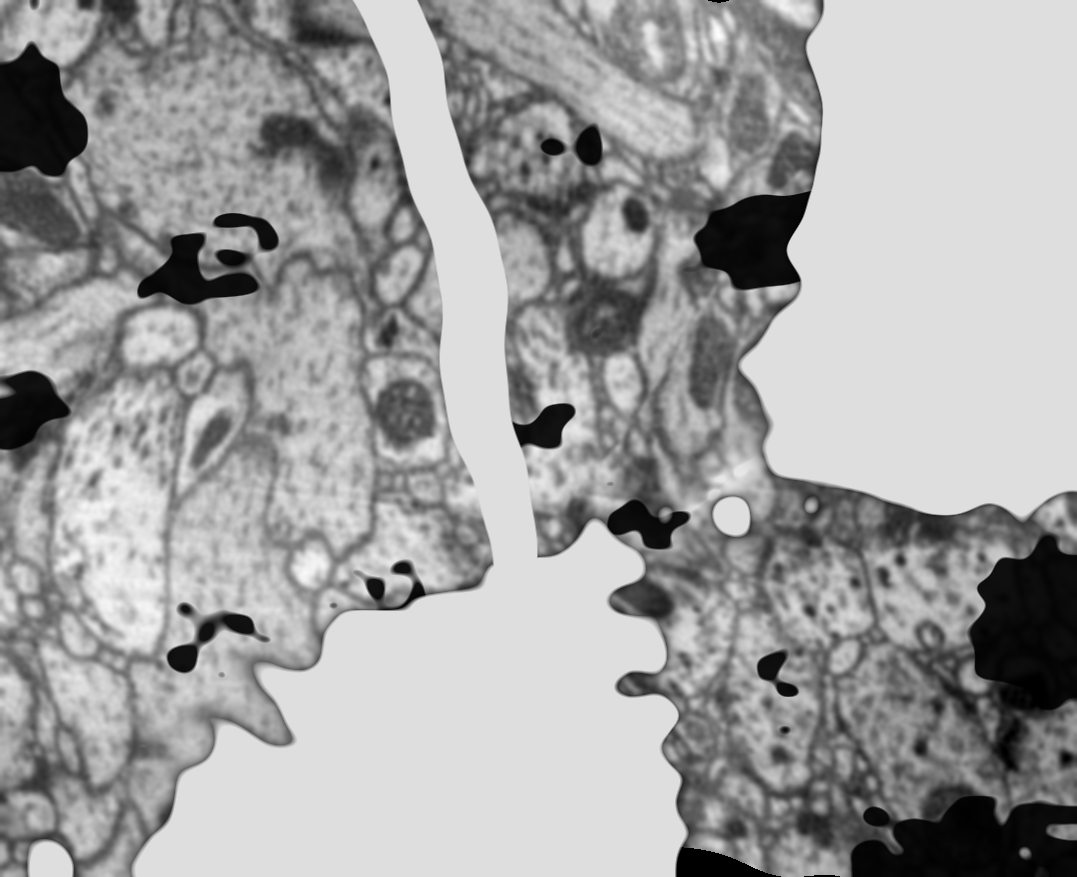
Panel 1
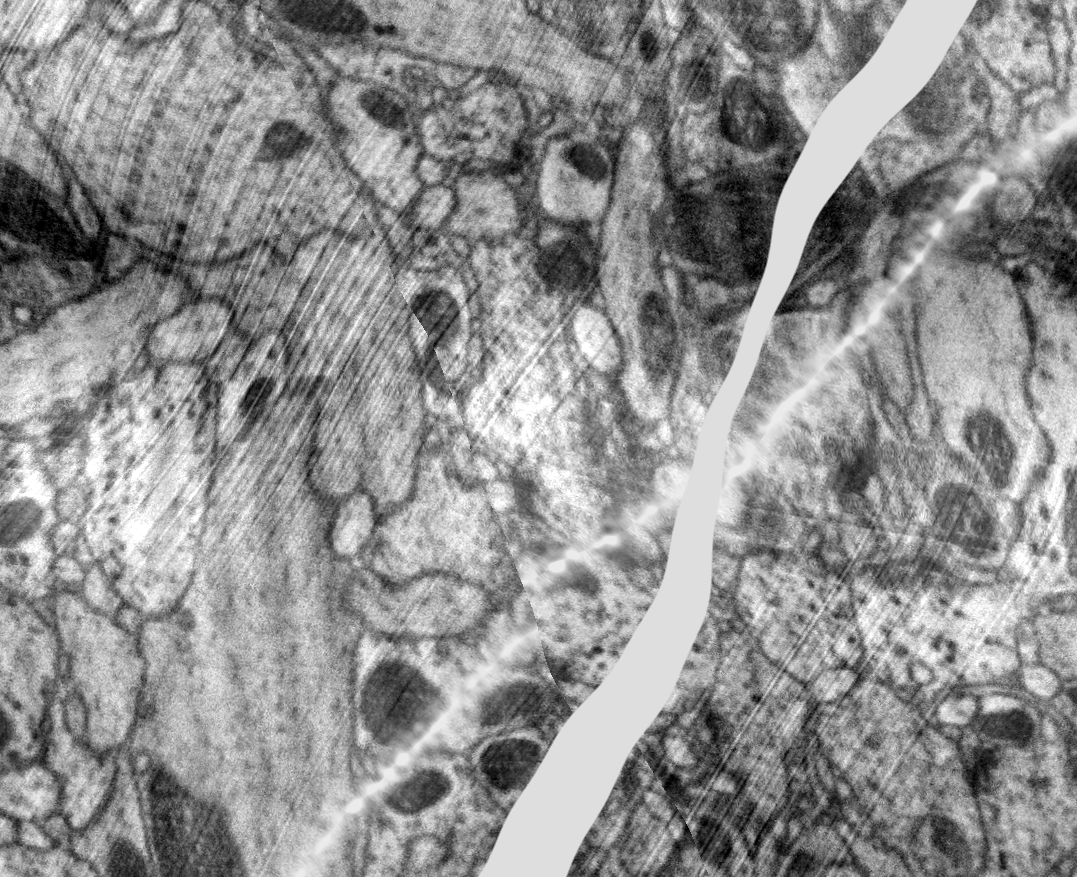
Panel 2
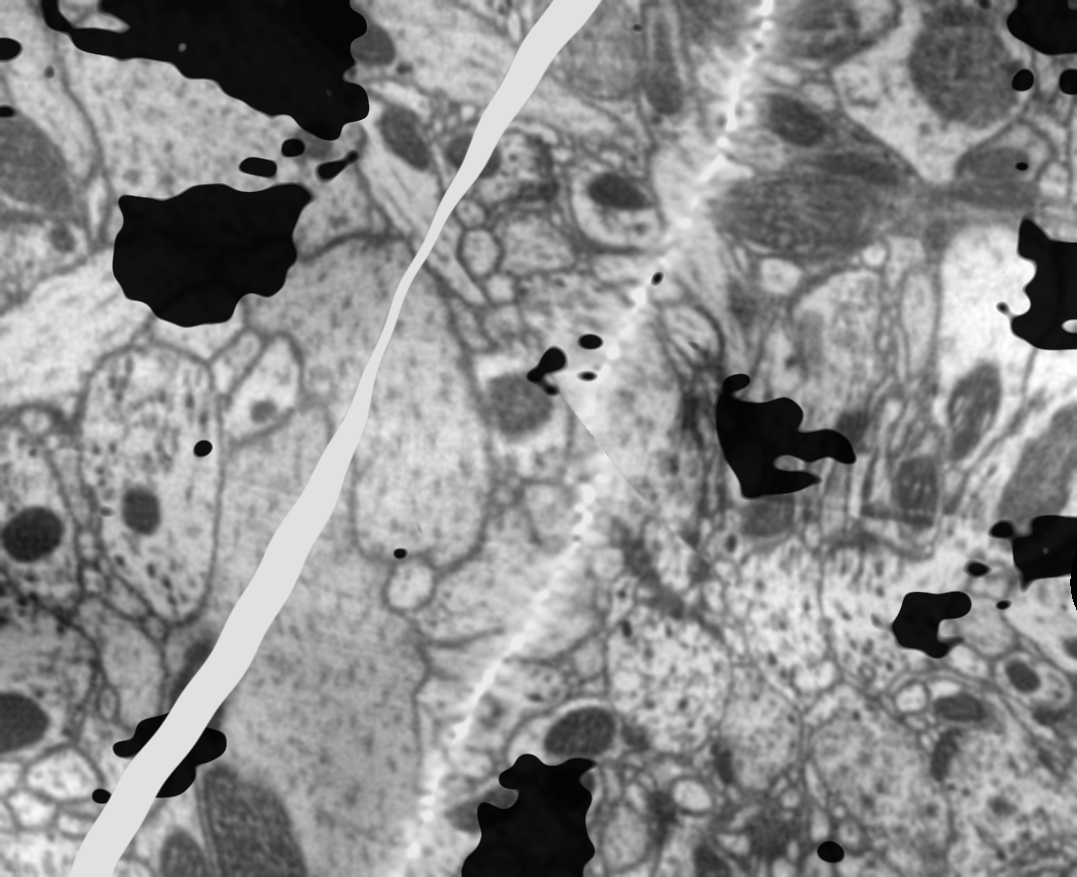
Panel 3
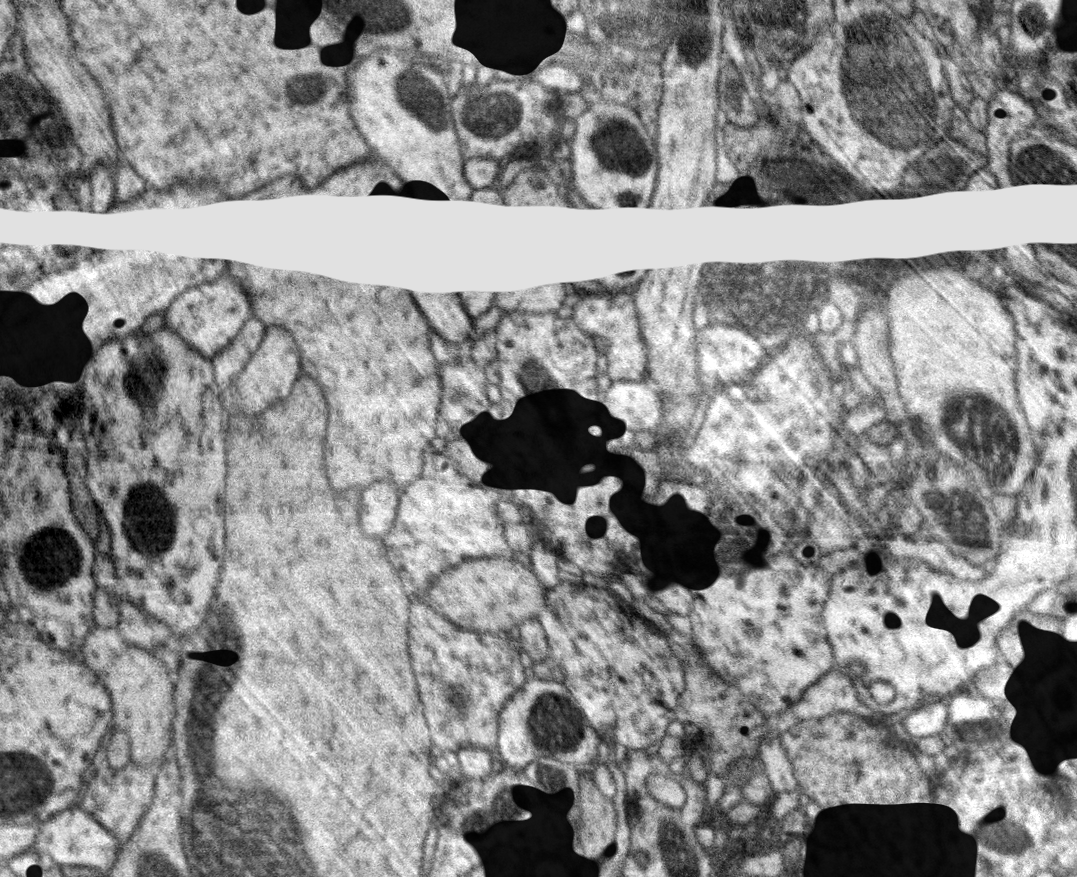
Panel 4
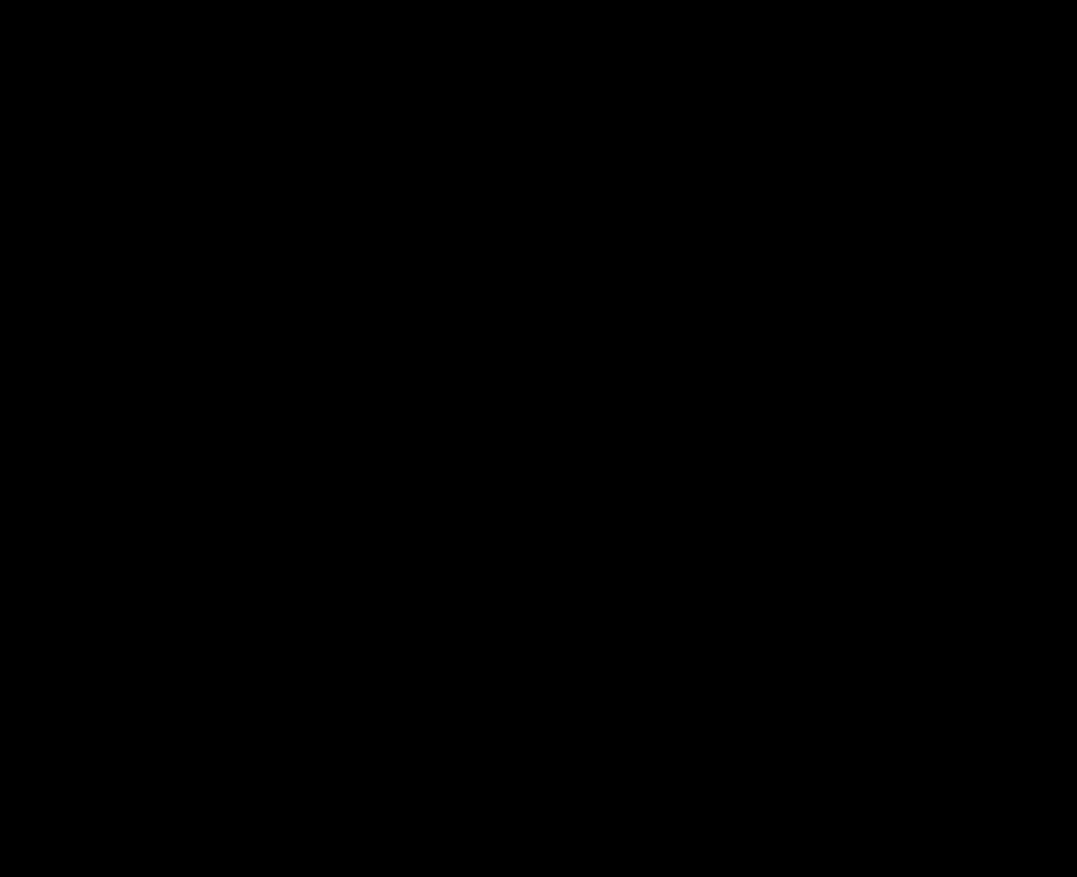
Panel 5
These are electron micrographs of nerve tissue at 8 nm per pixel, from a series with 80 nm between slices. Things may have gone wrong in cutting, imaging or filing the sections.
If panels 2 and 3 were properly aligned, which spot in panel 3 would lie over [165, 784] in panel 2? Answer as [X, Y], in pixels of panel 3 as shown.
[223, 794]

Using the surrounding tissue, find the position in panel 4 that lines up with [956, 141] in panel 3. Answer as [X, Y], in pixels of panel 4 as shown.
[886, 155]

